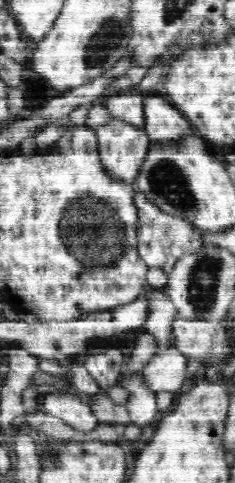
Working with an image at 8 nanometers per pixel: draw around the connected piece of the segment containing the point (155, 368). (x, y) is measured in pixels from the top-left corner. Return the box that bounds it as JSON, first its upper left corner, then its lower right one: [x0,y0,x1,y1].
[143,349,186,393]

